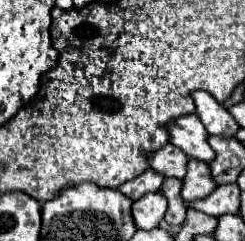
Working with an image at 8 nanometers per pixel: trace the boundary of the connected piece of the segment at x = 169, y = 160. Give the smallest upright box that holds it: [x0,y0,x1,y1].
[148,144,188,178]

